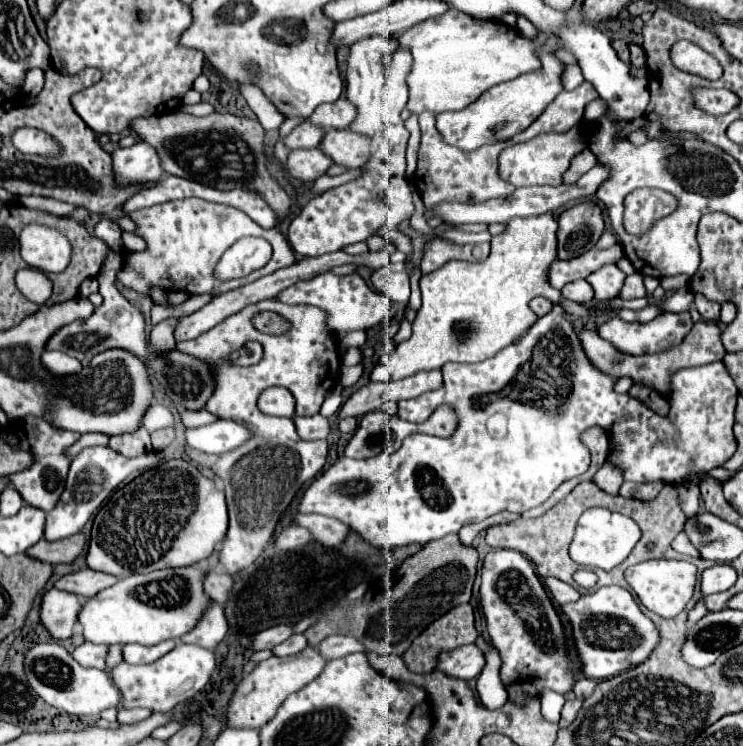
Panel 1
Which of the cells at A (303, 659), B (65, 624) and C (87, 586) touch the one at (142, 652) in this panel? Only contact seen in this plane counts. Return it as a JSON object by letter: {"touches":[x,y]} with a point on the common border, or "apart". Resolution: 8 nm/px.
{"A":"apart","B":"apart","C":"apart"}

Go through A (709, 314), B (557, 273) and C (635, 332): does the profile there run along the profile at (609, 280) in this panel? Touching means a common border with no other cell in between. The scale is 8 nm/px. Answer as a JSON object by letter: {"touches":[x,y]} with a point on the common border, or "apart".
{"A":"apart","B":{"touches":[600,268]},"C":"apart"}

